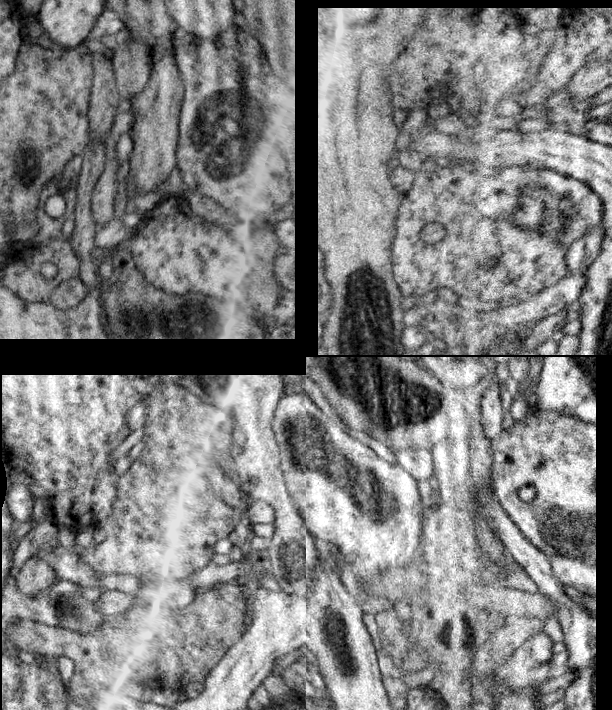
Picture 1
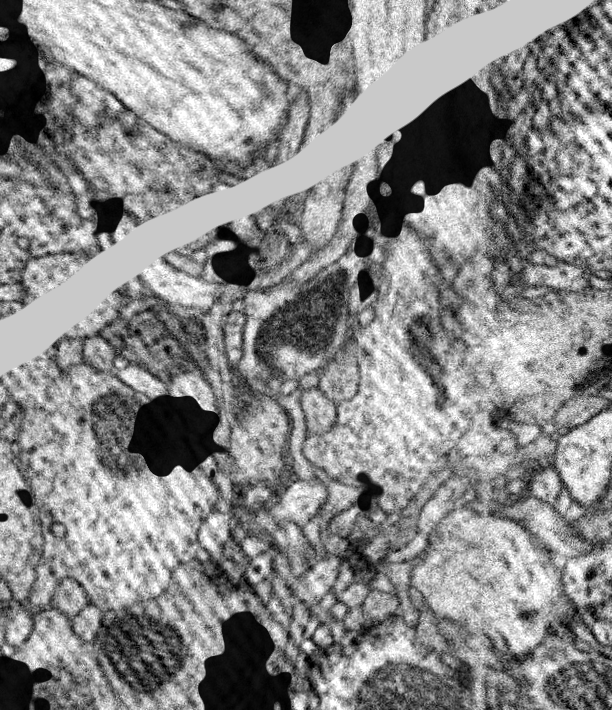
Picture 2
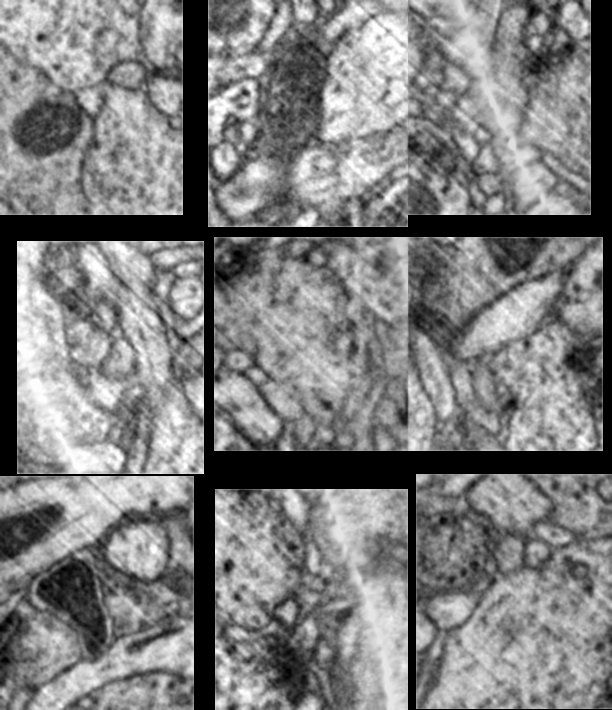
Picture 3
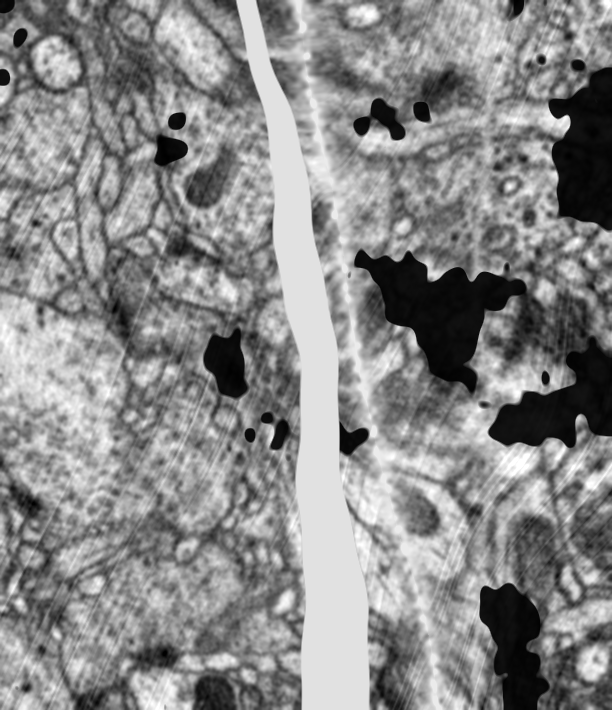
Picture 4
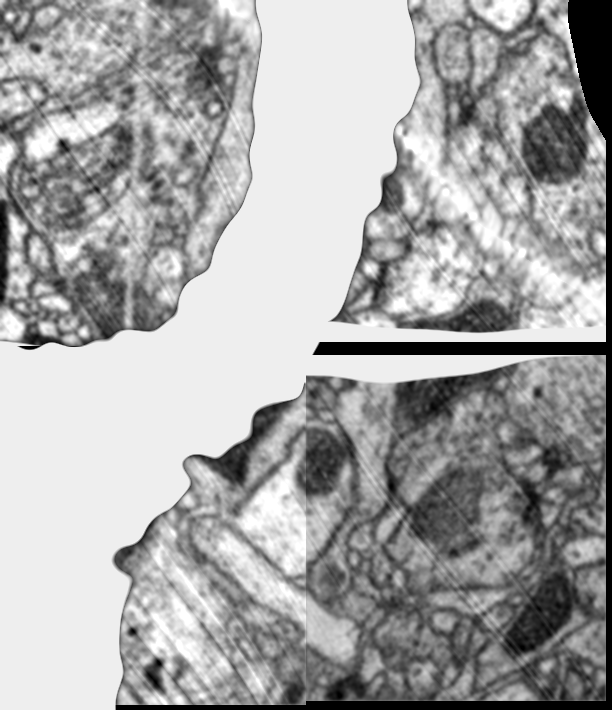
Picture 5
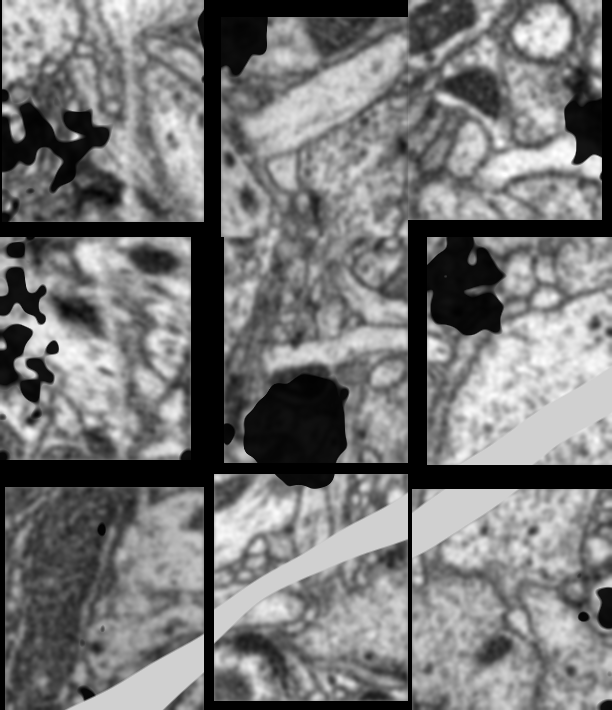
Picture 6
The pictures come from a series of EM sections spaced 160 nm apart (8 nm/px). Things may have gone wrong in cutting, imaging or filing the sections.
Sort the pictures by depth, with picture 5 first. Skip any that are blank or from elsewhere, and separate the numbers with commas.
5, 1, 4, 6, 3, 2

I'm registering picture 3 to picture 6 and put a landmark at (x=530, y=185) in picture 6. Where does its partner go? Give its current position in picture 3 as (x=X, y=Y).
(x=118, y=687)

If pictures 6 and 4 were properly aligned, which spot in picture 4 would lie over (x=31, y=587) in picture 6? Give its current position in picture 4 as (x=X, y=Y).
(x=546, y=611)

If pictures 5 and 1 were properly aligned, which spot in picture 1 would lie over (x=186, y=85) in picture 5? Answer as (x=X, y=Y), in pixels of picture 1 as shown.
(x=442, y=154)

